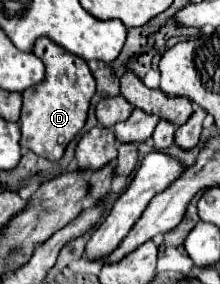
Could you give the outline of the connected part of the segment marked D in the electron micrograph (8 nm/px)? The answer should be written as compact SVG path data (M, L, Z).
M38 38L34 46L34 54L44 62L46 76L44 82L24 90L24 106L22 106L22 140L20 144L30 148L34 154L48 158L48 160L60 160L68 142L76 138L76 134L82 130L86 118L90 100L96 92L96 78L92 76L88 64L82 58L76 58L74 54L68 54L64 48L56 46L48 38Z

